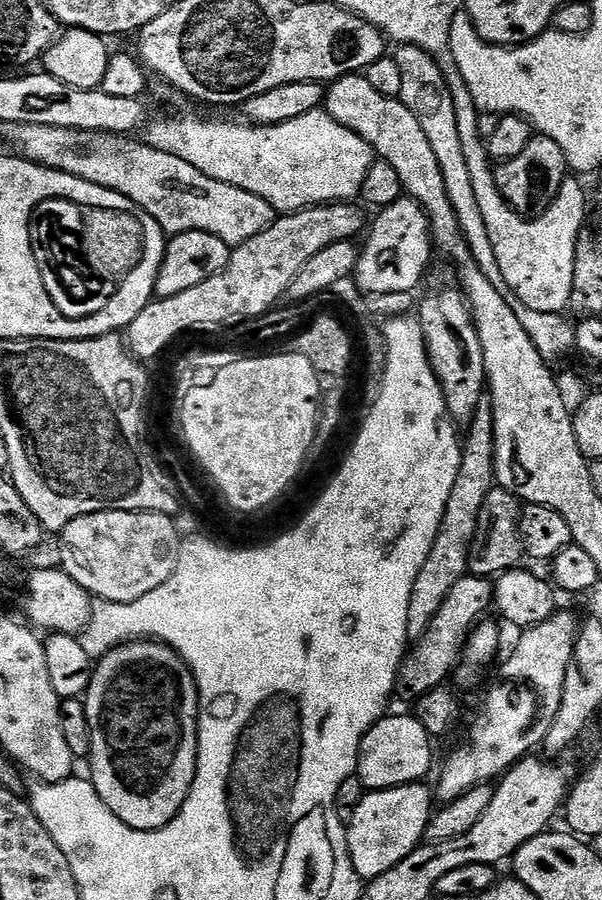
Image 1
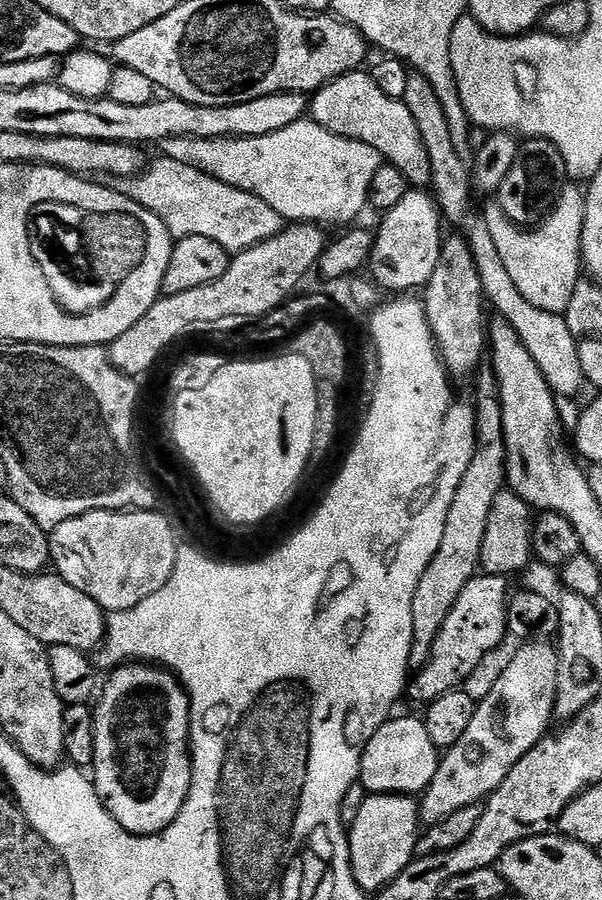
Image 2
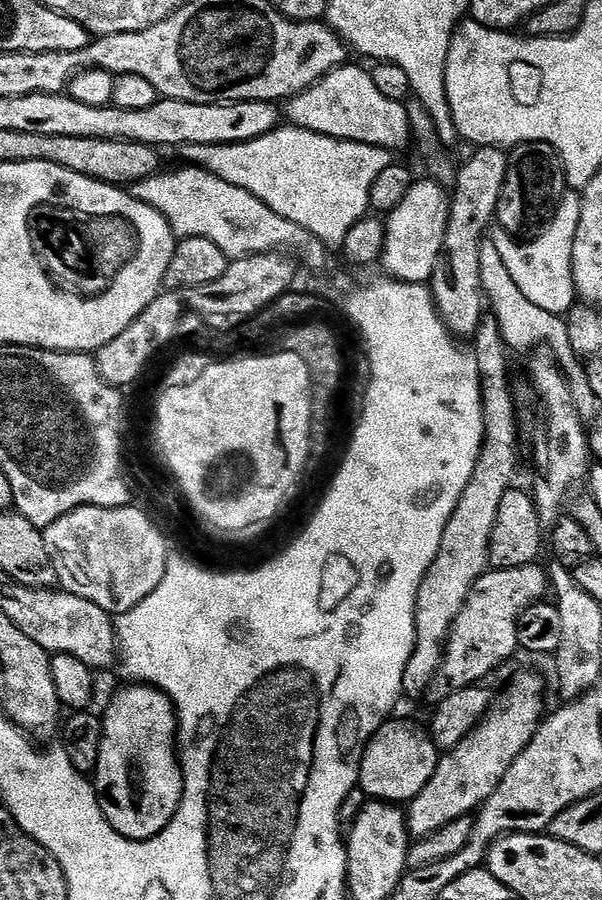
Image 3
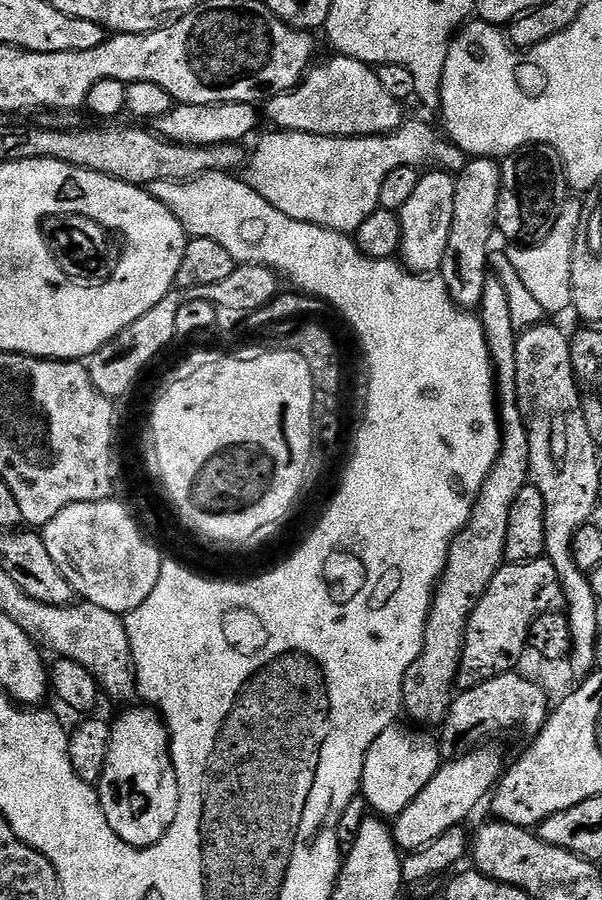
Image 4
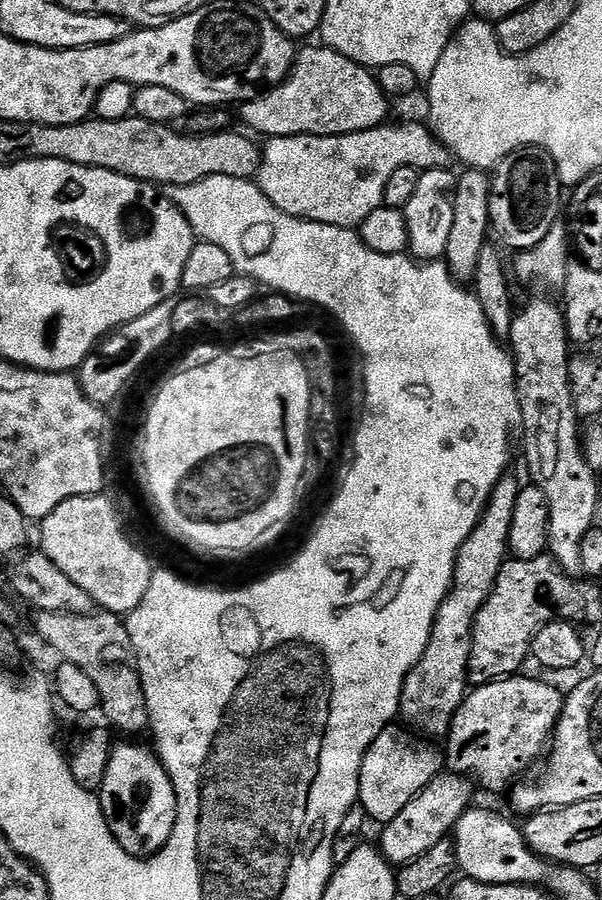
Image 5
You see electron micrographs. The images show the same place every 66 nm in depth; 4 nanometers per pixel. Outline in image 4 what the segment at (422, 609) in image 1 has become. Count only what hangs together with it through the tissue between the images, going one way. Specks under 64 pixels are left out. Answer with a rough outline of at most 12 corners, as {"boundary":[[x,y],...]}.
{"boundary":[[486,280],[500,453],[452,540],[402,682],[416,726],[444,723],[468,619],[506,563],[510,506],[530,483],[518,331]]}

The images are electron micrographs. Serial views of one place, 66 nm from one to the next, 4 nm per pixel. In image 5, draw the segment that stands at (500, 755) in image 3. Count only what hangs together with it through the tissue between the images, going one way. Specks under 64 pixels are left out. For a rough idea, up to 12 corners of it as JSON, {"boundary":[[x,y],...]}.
{"boundary":[[445,771],[383,825],[378,847],[403,866],[438,846],[472,800]]}

